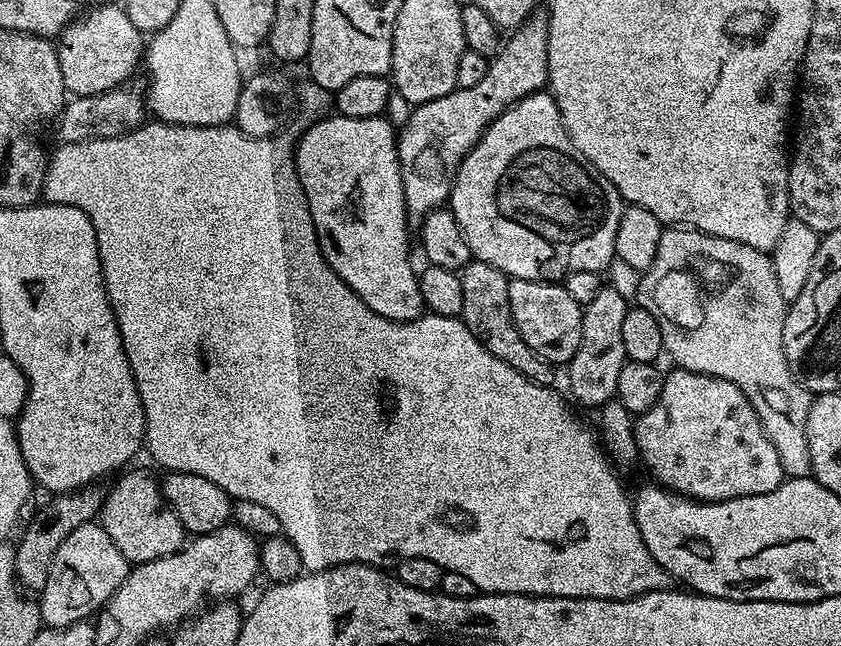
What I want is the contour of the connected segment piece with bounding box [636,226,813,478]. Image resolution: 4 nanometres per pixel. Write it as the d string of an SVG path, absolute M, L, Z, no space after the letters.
M672 226L662 232L652 267L639 278L640 289L636 292L640 299L637 300L639 307L650 310L650 314L658 318L664 352L672 355L671 363L691 372L734 382L738 390L746 393L770 442L774 442L774 450L778 450L785 477L808 476L812 470L808 415L813 397L786 362L782 346L786 303L778 288L773 261L765 253L742 242L729 240L726 236L711 236L687 226Z

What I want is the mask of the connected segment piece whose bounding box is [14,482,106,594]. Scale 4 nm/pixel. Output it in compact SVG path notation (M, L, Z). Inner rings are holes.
M103 483L87 484L84 488L78 488L74 492L61 492L53 495L49 504L44 504L32 516L28 525L23 525L19 533L20 541L15 541L16 557L16 582L21 589L28 594L39 594L44 591L46 578L50 574L50 566L54 562L54 554L74 530L83 524L91 524L100 515L100 508L104 505L106 488Z

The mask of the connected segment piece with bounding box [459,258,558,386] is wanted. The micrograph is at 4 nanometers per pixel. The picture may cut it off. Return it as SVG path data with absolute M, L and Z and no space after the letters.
M475 258L470 261L460 272L462 310L459 319L463 320L470 334L474 334L474 338L482 342L482 346L486 346L490 354L494 354L494 358L502 358L506 366L518 370L518 374L533 380L535 384L555 385L557 365L550 363L549 360L543 360L537 352L530 350L522 334L518 334L518 326L514 326L514 318L510 314L509 279L506 273L498 270L498 266L490 266L490 262L482 262Z

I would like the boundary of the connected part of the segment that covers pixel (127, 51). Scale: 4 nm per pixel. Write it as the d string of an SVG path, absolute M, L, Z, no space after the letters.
M100 4L97 8L92 8L88 13L77 15L76 19L70 21L65 26L63 32L58 37L56 53L58 54L58 66L62 66L62 82L65 89L73 97L102 95L112 88L119 88L121 85L129 83L137 74L136 67L141 67L142 57L146 52L145 33L130 22L130 18L125 14L123 7L116 4Z

